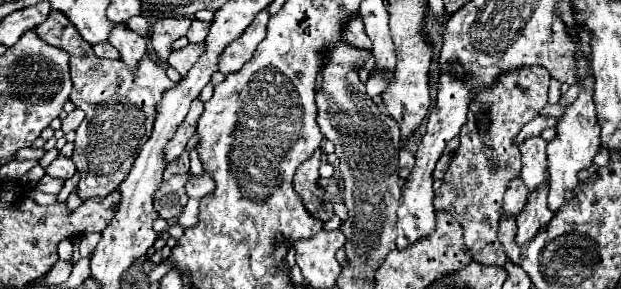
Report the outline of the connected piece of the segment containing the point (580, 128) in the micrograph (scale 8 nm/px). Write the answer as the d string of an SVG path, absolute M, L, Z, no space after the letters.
M579 59L579 75L581 75L581 93L577 101L567 109L567 113L561 117L557 125L557 137L549 141L547 145L547 155L549 155L549 209L557 213L563 205L575 199L575 189L579 187L579 171L587 169L593 165L593 157L601 149L601 127L597 123L597 111L593 103L593 87L587 85L587 77L591 77L591 71L585 65L585 59Z

